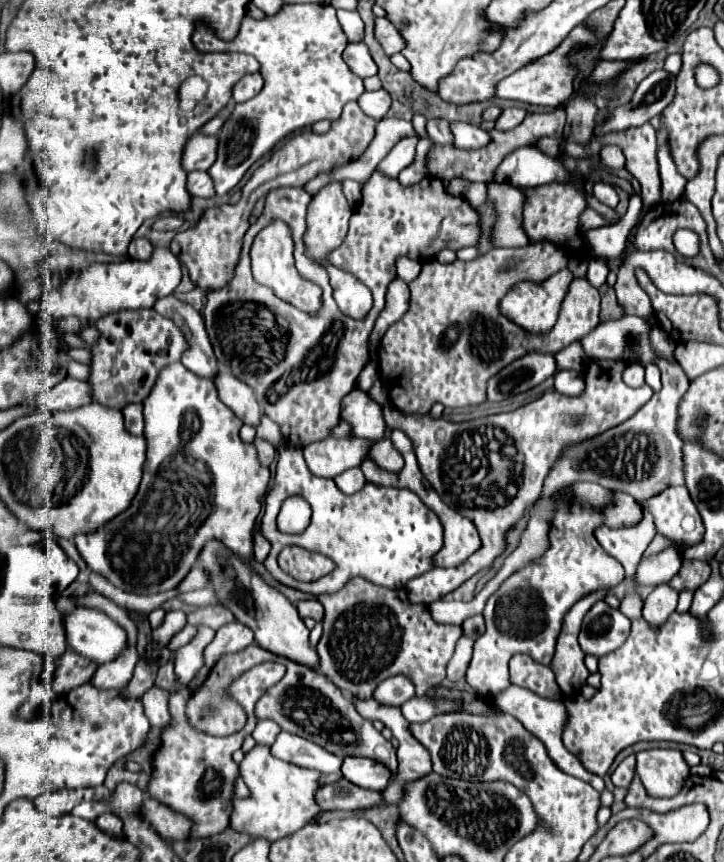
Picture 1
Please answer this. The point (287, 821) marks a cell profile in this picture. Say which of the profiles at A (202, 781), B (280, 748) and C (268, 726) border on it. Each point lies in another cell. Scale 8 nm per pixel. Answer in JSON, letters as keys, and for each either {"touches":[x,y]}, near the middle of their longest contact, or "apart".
{"A":{"touches":[232,812]},"B":{"touches":[295,764]},"C":{"touches":[263,744]}}

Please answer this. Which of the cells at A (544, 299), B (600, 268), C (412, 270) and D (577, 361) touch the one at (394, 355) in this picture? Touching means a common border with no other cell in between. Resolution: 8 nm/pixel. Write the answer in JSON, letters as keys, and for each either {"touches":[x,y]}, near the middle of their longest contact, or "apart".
{"A":{"touches":[535,282]},"B":{"touches":[591,284]},"C":{"touches":[418,274]},"D":{"touches":[567,345]}}

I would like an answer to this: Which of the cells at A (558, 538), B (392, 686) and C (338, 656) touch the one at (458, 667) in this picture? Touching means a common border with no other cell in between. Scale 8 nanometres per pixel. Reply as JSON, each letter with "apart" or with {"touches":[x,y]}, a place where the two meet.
{"A":{"touches":[470,660]},"B":"apart","C":{"touches":[452,656]}}

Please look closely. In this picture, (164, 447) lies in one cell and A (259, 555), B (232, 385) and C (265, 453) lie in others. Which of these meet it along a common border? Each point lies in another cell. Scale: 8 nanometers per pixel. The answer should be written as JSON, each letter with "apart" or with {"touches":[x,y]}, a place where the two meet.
{"A":{"touches":[253,544]},"B":{"touches":[226,404]},"C":{"touches":[258,456]}}

